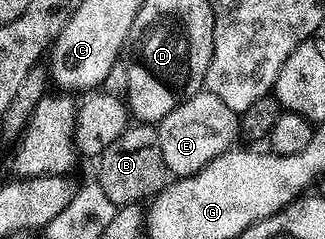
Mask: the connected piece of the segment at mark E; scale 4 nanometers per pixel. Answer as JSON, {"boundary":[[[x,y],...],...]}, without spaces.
{"boundary":[[[199,92],[186,98],[156,129],[160,136],[160,152],[164,152],[164,164],[168,164],[171,175],[185,176],[200,172],[209,162],[216,160],[224,151],[235,145],[234,137],[239,137],[239,115],[234,113],[224,100],[208,92]]]}

